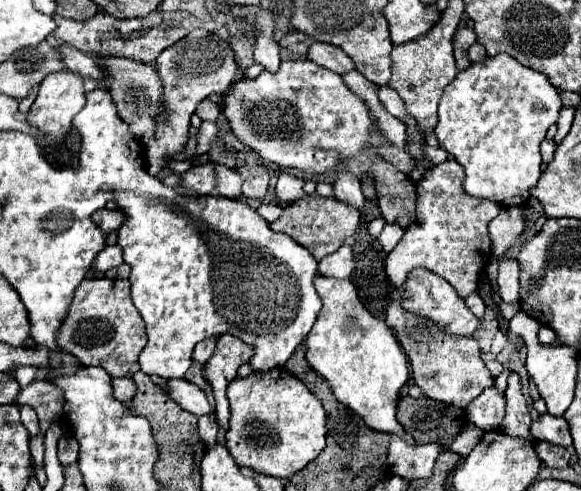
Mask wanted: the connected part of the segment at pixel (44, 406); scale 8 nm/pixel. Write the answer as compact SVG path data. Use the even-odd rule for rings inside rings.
M34 379L28 387L24 387L16 399L16 403L30 405L40 419L40 435L46 435L46 429L64 415L62 389L46 379Z

